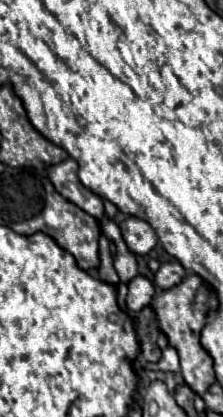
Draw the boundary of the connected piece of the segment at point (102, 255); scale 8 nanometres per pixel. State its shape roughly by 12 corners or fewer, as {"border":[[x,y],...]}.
{"border":[[99,239],[99,277],[117,285],[119,275],[113,267],[113,255],[109,251],[109,239]]}

